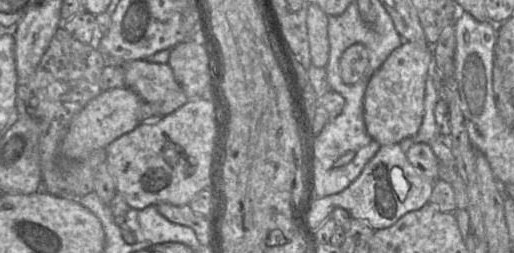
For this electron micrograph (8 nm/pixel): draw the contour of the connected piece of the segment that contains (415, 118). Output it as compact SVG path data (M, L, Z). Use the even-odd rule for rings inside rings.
M404 41L371 76L364 95L367 133L381 146L400 143L415 135L424 115L426 79L433 60L432 46Z

